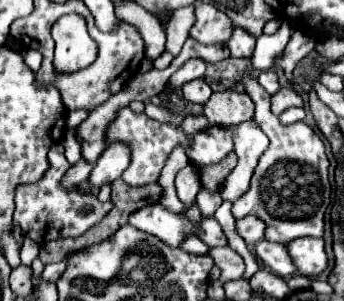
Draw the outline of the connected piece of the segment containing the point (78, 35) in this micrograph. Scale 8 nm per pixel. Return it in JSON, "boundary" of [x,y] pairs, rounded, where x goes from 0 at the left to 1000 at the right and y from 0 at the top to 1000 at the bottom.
{"boundary":[[[186,53],[151,86],[151,126],[163,140],[157,219],[180,239],[215,239],[262,219],[285,186],[285,146],[250,100],[238,53]]]}

